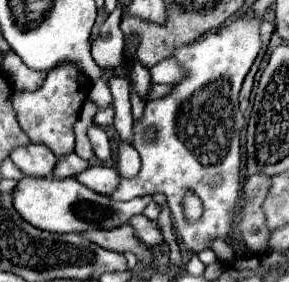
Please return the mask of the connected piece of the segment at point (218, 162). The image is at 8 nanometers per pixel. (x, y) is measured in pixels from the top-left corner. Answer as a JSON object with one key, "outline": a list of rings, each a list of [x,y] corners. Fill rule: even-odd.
{"outline":[[[240,16],[238,20],[228,22],[226,26],[210,32],[210,36],[200,38],[194,44],[184,44],[182,48],[174,48],[172,56],[184,68],[186,76],[172,86],[170,94],[148,102],[142,118],[134,122],[132,146],[140,152],[142,168],[134,178],[122,178],[118,188],[110,194],[112,200],[132,200],[138,196],[138,190],[164,192],[168,198],[176,234],[180,236],[184,246],[192,252],[204,250],[212,238],[228,238],[234,224],[236,204],[242,196],[238,178],[240,178],[240,132],[244,126],[244,116],[238,110],[238,92],[242,88],[242,80],[246,78],[246,72],[250,70],[252,62],[256,60],[260,52],[258,26],[260,26],[258,20]],[[148,126],[154,126],[158,130],[158,136],[156,136],[158,140],[154,144],[146,144],[142,140],[142,132]],[[186,190],[194,190],[204,202],[204,216],[194,224],[186,222],[182,214],[182,198]]]}

